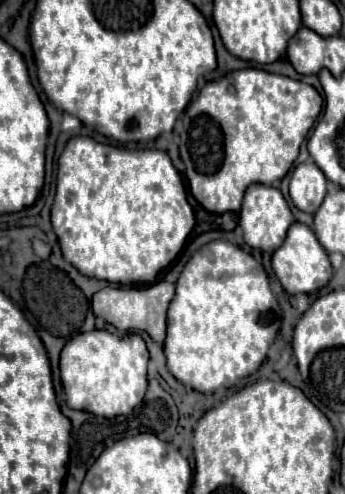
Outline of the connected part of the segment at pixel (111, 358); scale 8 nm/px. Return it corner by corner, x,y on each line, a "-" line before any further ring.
110,331
80,333
60,353
60,377
70,409
86,411
98,417
118,417
130,413
142,403
146,393
148,349
140,335
118,337

